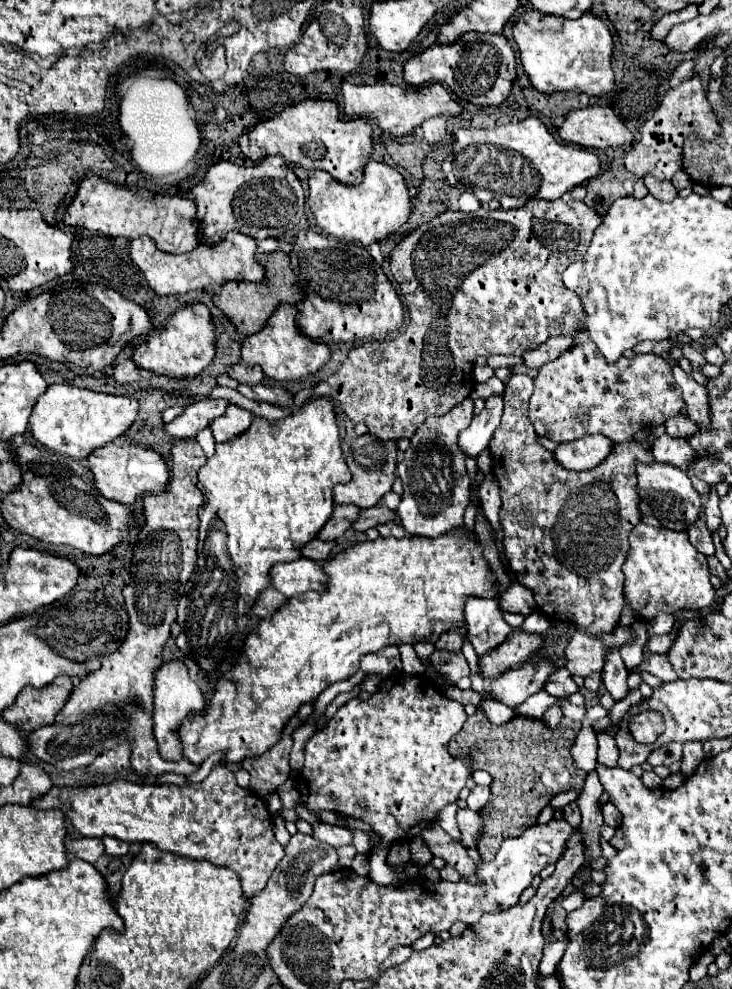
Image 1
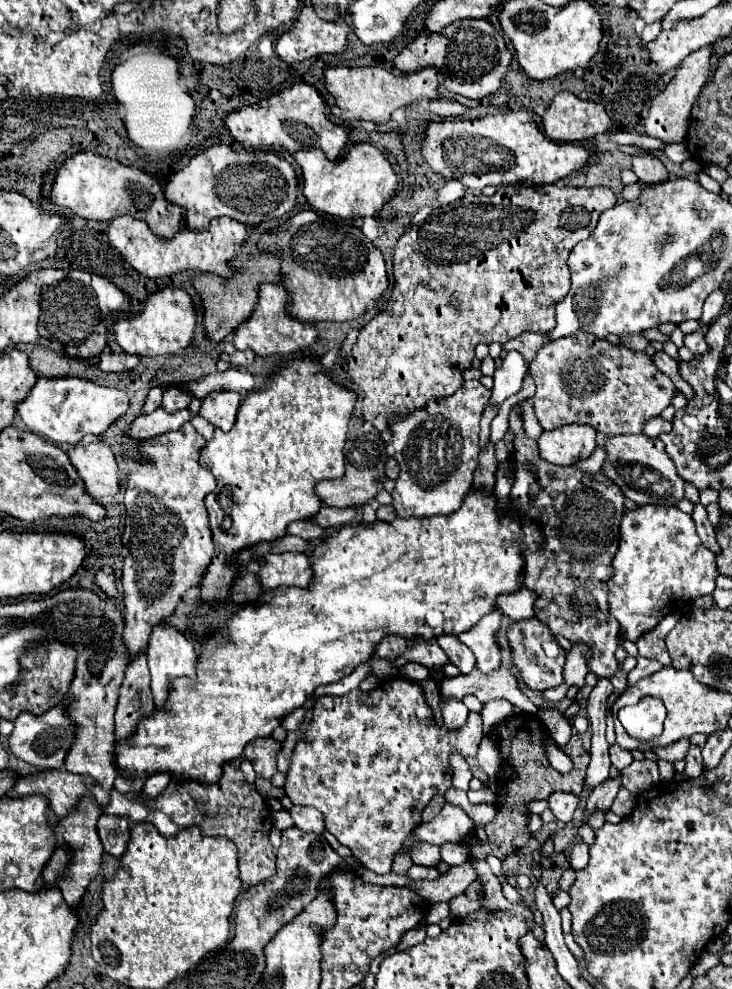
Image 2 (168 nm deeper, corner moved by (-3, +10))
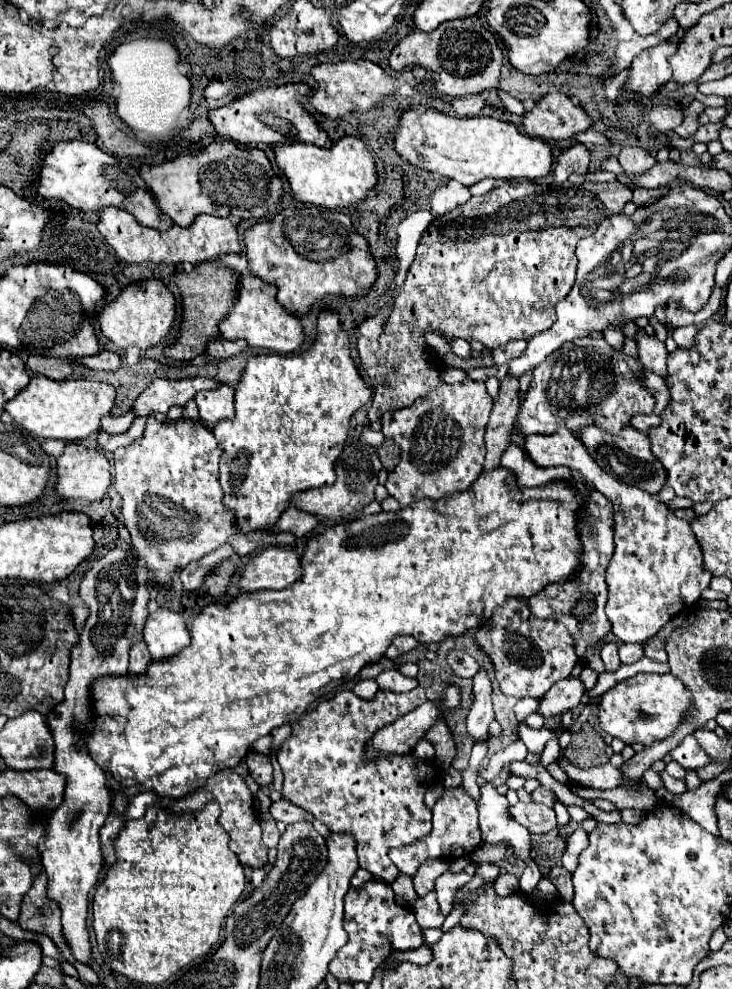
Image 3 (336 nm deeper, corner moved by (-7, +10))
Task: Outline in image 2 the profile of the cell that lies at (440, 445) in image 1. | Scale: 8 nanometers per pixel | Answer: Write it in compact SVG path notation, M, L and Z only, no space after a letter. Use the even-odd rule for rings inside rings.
M467 380L453 396L435 398L423 410L409 414L409 418L403 418L403 420L395 418L393 420L395 424L391 422L393 440L387 444L387 454L393 456L401 468L399 480L395 482L395 490L391 492L393 508L397 510L399 518L431 516L431 512L449 516L459 510L459 506L463 504L465 496L471 490L473 472L479 464L479 460L477 460L477 456L479 456L479 420L481 420L483 408L487 406L489 398L491 398L491 392L479 380Z

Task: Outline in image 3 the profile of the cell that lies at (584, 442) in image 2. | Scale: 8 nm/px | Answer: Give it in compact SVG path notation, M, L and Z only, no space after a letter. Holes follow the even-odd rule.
M559 428L549 436L527 436L523 450L541 468L567 466L577 470L591 488L611 500L615 510L615 554L607 568L607 616L613 624L611 632L621 642L645 642L653 638L673 616L699 600L701 590L709 586L711 574L701 568L703 554L687 520L677 518L663 502L645 490L615 482L613 476L593 462L587 448L567 428Z

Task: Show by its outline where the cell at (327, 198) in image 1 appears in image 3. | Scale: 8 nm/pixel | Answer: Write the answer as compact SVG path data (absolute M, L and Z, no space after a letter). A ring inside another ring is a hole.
M343 136L335 140L329 148L319 148L315 144L305 142L275 144L273 152L277 168L287 178L293 196L305 204L315 204L327 210L347 208L355 202L365 200L367 190L377 184L371 152L363 144L363 140L355 136Z

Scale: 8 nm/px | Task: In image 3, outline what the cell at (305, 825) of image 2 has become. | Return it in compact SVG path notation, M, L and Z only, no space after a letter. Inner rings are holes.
M285 798L273 802L271 808L269 808L269 812L271 812L271 816L273 816L275 822L285 822L285 824L291 824L291 822L297 822L297 820L309 820L309 822L313 820L309 814L305 814L305 810L301 810L299 806L291 804Z

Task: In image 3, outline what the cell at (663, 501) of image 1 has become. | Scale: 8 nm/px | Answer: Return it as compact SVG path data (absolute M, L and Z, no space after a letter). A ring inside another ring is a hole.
M587 426L587 428L579 430L579 432L575 432L575 436L583 442L583 446L591 454L591 458L607 474L611 474L613 478L619 478L619 482L627 482L631 486L639 486L641 490L645 490L649 494L657 494L665 486L667 472L663 470L661 462L653 458L647 434L627 426L617 436L613 436L613 434L607 434L605 430L599 430L597 426Z

